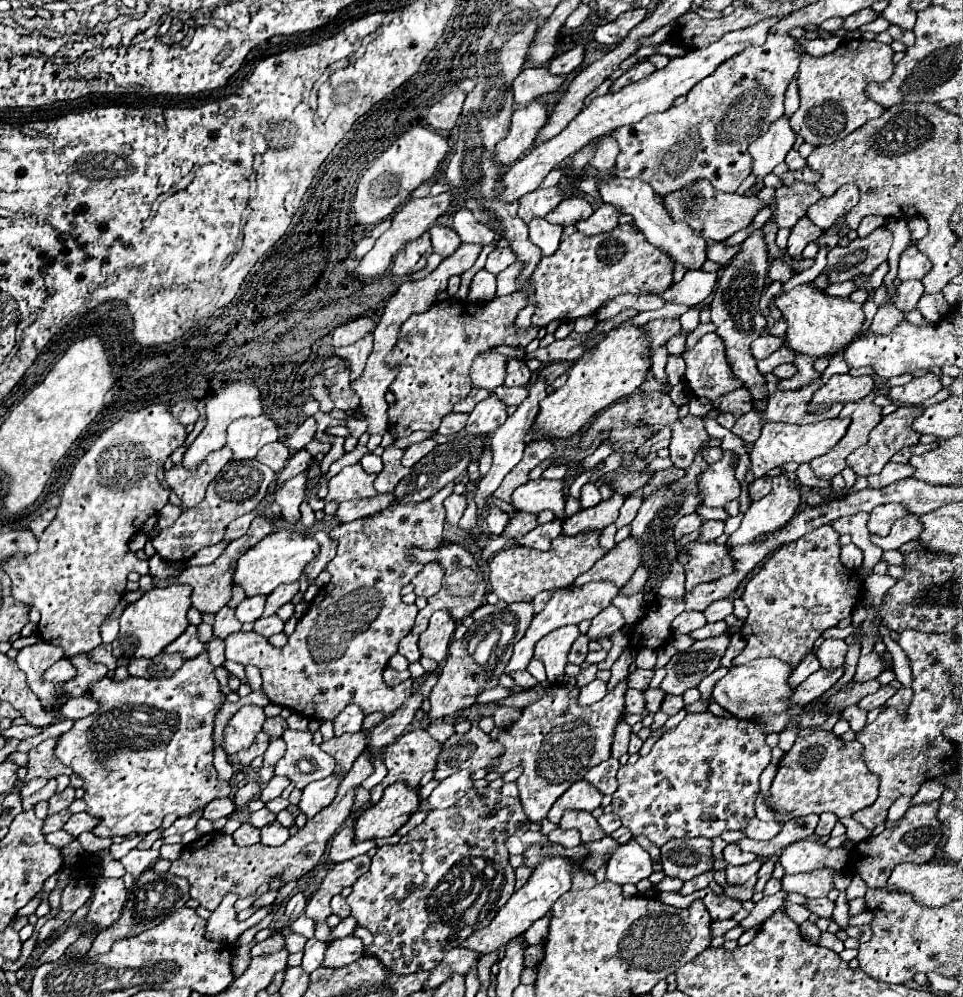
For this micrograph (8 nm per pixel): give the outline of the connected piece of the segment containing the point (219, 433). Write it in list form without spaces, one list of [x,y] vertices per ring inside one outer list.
[[[233,382],[233,384],[227,384],[223,390],[219,390],[215,396],[211,396],[205,410],[207,410],[207,426],[203,428],[203,432],[195,438],[195,442],[189,446],[189,450],[183,456],[185,468],[189,468],[189,470],[195,470],[209,452],[225,446],[225,434],[227,434],[225,430],[231,422],[245,418],[245,416],[261,416],[263,414],[261,392],[249,390],[249,382]]]

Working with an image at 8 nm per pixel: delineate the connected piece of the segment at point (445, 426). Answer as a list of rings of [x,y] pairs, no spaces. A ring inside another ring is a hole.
[[[451,412],[451,414],[447,414],[443,418],[443,422],[441,422],[441,426],[439,426],[437,432],[443,434],[443,436],[449,436],[449,434],[455,434],[455,432],[463,430],[465,424],[467,424],[467,414],[455,414],[455,412]]]

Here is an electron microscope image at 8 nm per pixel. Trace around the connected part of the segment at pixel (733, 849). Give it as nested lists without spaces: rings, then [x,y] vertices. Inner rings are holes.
[[[727,844],[725,850],[723,850],[723,858],[725,858],[727,864],[741,866],[741,864],[749,864],[749,862],[753,862],[757,856],[751,854],[751,852],[743,852],[737,844]]]

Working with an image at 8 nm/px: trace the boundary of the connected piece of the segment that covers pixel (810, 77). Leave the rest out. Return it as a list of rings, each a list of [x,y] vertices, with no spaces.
[[[853,40],[841,42],[839,48],[825,56],[811,56],[797,42],[797,52],[801,54],[799,66],[799,96],[801,106],[791,116],[791,128],[795,134],[803,136],[805,142],[812,146],[829,145],[837,136],[847,136],[853,130],[861,128],[865,122],[881,116],[885,112],[883,106],[877,106],[871,98],[867,98],[865,90],[869,82],[887,82],[893,74],[893,50],[889,44],[869,42],[869,40]]]

